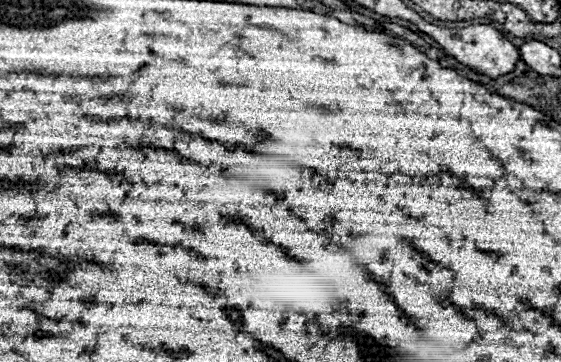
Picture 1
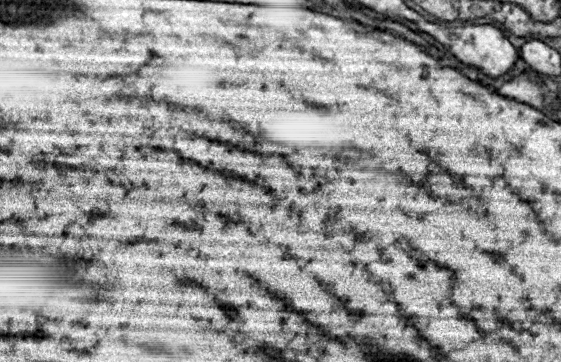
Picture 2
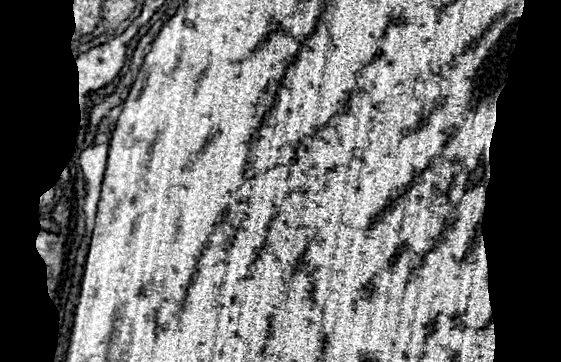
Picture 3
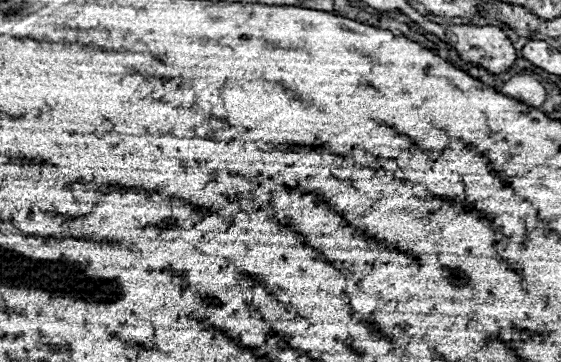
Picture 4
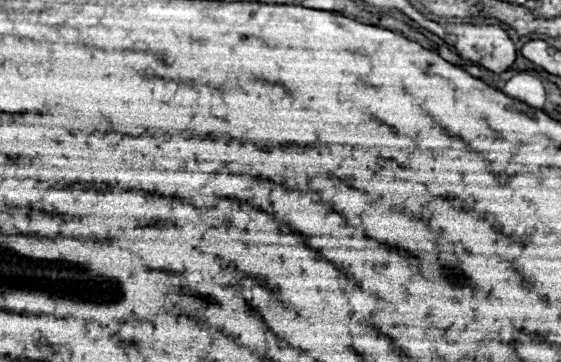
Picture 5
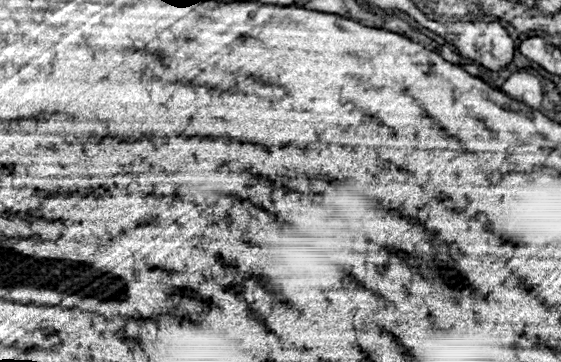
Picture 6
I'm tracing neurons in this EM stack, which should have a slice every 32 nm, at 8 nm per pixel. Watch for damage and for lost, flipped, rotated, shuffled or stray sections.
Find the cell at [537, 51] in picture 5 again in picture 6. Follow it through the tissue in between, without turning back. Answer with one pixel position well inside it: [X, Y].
[552, 58]

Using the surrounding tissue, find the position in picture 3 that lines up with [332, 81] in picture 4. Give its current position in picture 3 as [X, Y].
[187, 118]

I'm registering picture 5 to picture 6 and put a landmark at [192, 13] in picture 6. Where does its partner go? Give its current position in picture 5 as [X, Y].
[195, 13]

